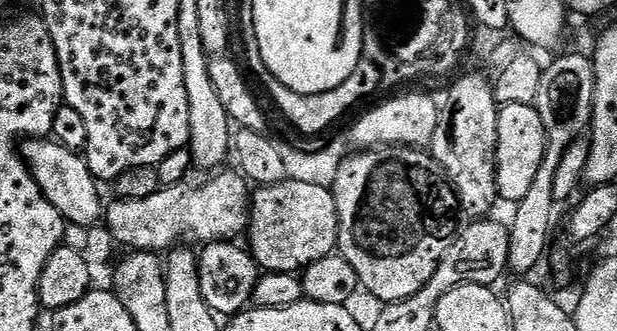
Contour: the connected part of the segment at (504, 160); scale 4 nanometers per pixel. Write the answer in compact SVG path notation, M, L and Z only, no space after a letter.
M505 104L499 110L499 145L495 155L495 181L502 199L517 202L533 187L545 158L547 135L535 104Z

